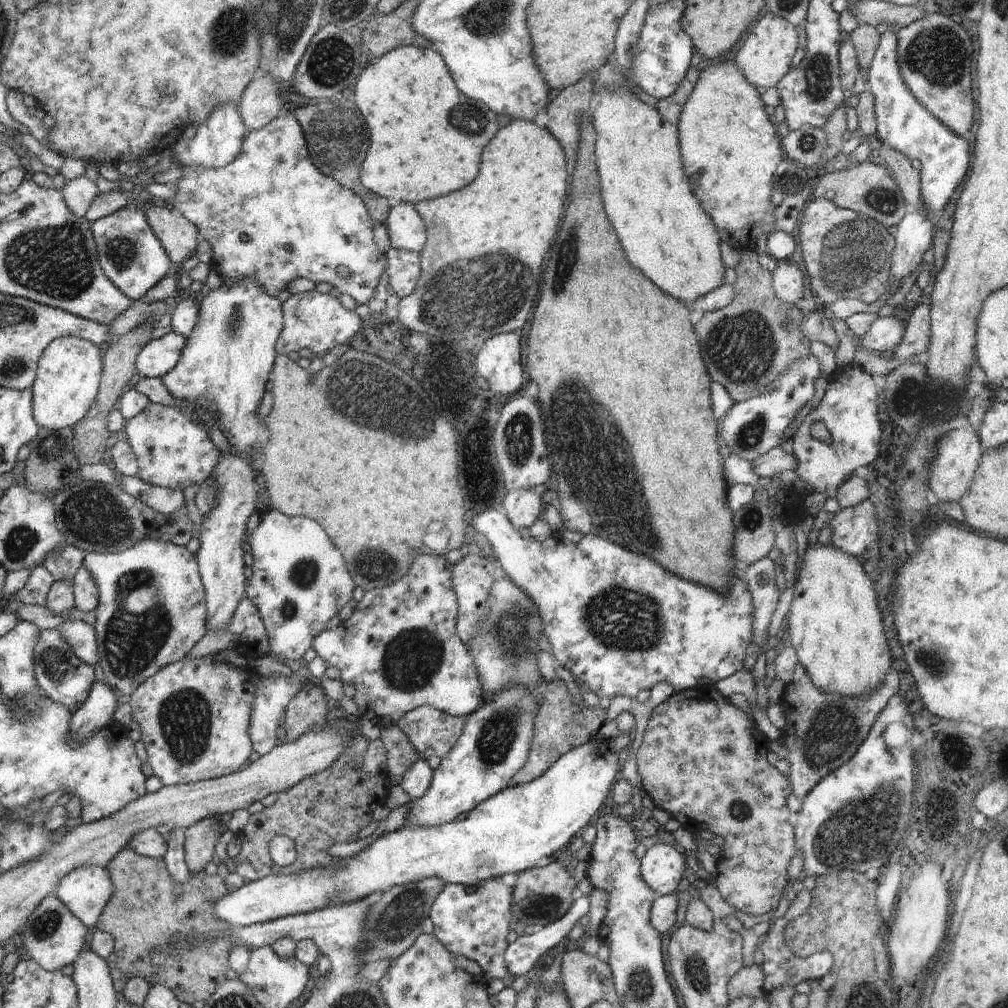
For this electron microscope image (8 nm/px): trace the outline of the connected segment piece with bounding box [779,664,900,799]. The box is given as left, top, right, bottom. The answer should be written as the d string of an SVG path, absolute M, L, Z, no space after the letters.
M798 664L792 681L788 683L779 705L786 713L786 726L781 730L782 742L788 749L793 794L804 799L828 774L848 763L870 734L878 714L886 708L888 700L899 693L900 676L891 671L872 692L860 696L826 695L810 680L806 670Z

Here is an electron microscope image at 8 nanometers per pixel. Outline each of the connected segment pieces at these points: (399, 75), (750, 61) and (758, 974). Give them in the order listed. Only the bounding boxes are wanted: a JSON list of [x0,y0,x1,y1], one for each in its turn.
[[352,46,502,204],[733,11,799,91],[728,963,766,1000]]

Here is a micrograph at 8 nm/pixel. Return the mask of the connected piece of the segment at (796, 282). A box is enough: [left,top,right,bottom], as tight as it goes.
[772,260,805,305]

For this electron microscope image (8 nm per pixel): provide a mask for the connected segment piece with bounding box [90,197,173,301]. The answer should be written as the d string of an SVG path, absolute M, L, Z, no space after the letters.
M141 197L135 205L122 208L90 224L104 275L132 301L142 300L146 292L159 284L173 269L166 250L146 221L146 209L147 202Z

